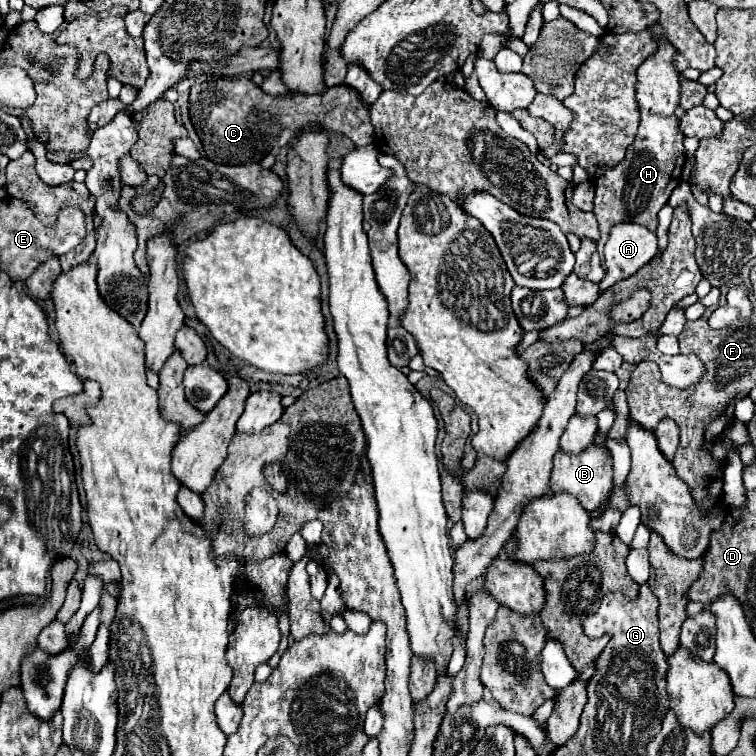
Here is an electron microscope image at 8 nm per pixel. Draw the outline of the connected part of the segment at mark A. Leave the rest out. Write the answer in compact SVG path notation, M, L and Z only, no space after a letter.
M622 222L610 230L610 238L604 246L606 276L600 288L606 290L612 284L630 278L644 264L648 264L658 252L658 238L640 224Z

